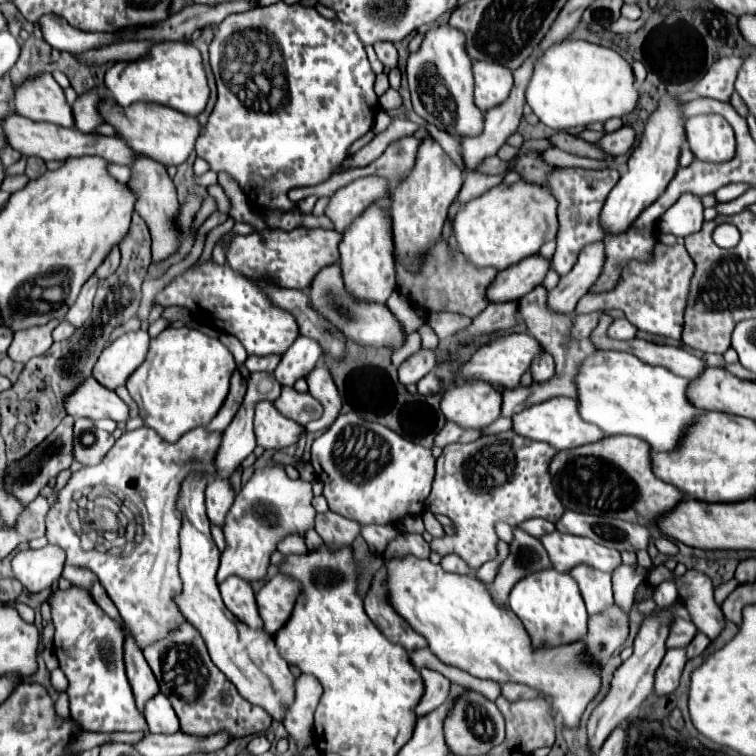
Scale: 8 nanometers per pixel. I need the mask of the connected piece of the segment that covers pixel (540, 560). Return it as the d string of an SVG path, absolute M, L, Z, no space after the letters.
M516 526L514 540L510 542L510 554L502 560L498 574L488 590L496 604L500 604L500 608L508 608L508 592L514 588L514 584L520 578L532 572L540 572L544 568L552 568L552 562L548 560L548 552L544 552L540 538L530 536Z

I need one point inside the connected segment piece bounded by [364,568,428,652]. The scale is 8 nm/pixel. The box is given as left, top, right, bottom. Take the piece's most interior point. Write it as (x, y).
(377, 607)

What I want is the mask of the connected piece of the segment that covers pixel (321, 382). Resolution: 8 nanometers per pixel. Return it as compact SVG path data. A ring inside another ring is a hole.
M316 366L308 376L306 376L306 382L310 386L310 394L322 404L324 412L318 420L312 420L306 424L306 430L308 432L316 432L316 430L324 430L328 428L340 414L340 394L332 382L332 376L328 372L326 366Z

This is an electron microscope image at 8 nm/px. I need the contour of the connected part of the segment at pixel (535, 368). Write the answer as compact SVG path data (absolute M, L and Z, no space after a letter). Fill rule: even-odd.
M544 352L544 356L540 356L540 360L536 360L536 364L532 364L532 378L548 380L552 376L554 376L554 360L548 352Z

